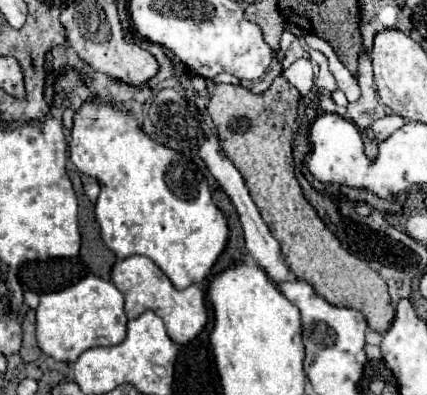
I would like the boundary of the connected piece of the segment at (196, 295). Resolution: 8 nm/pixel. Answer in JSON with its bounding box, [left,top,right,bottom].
[112,255,208,343]

